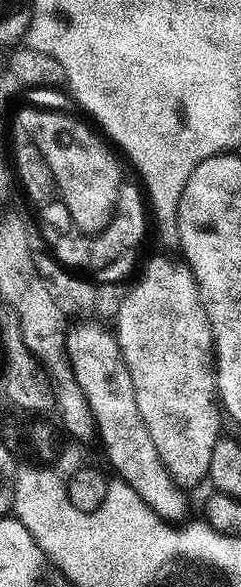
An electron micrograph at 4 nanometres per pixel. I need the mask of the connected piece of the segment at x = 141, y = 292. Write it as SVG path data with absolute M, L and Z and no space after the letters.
M161 254L146 264L137 286L128 287L121 302L115 337L135 384L139 416L155 440L159 460L181 486L204 483L211 468L211 448L223 434L223 407L217 393L212 324L195 276L184 261Z

